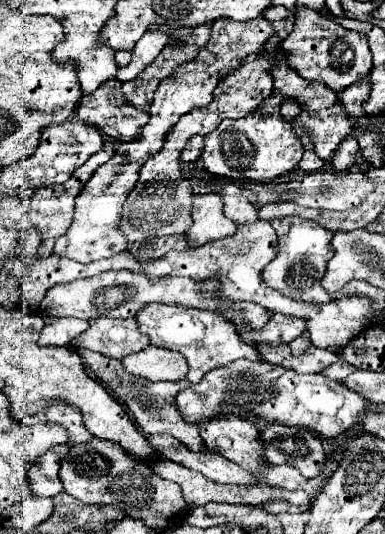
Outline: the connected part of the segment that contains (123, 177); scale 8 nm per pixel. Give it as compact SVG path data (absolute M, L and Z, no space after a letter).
M257 17L257 19L245 21L245 23L231 21L231 19L219 19L219 21L211 23L211 39L197 53L197 57L193 61L173 69L173 73L159 83L159 87L155 91L153 105L149 107L151 119L141 129L137 139L131 143L121 143L121 147L117 149L119 155L115 153L113 159L109 159L105 165L101 165L95 171L95 175L89 179L85 189L79 193L79 197L75 201L73 223L67 229L67 233L55 241L55 249L53 249L55 255L75 259L81 263L89 263L89 261L113 257L117 253L127 251L127 239L123 237L123 233L119 233L121 209L123 209L123 203L125 203L127 195L131 193L133 185L137 183L143 163L151 155L161 151L165 135L179 121L179 117L191 113L193 109L207 107L211 103L213 89L217 87L221 77L227 77L231 71L235 71L247 55L259 53L263 49L267 37L271 35L271 29L273 27L271 27L271 23L267 23L265 17Z

